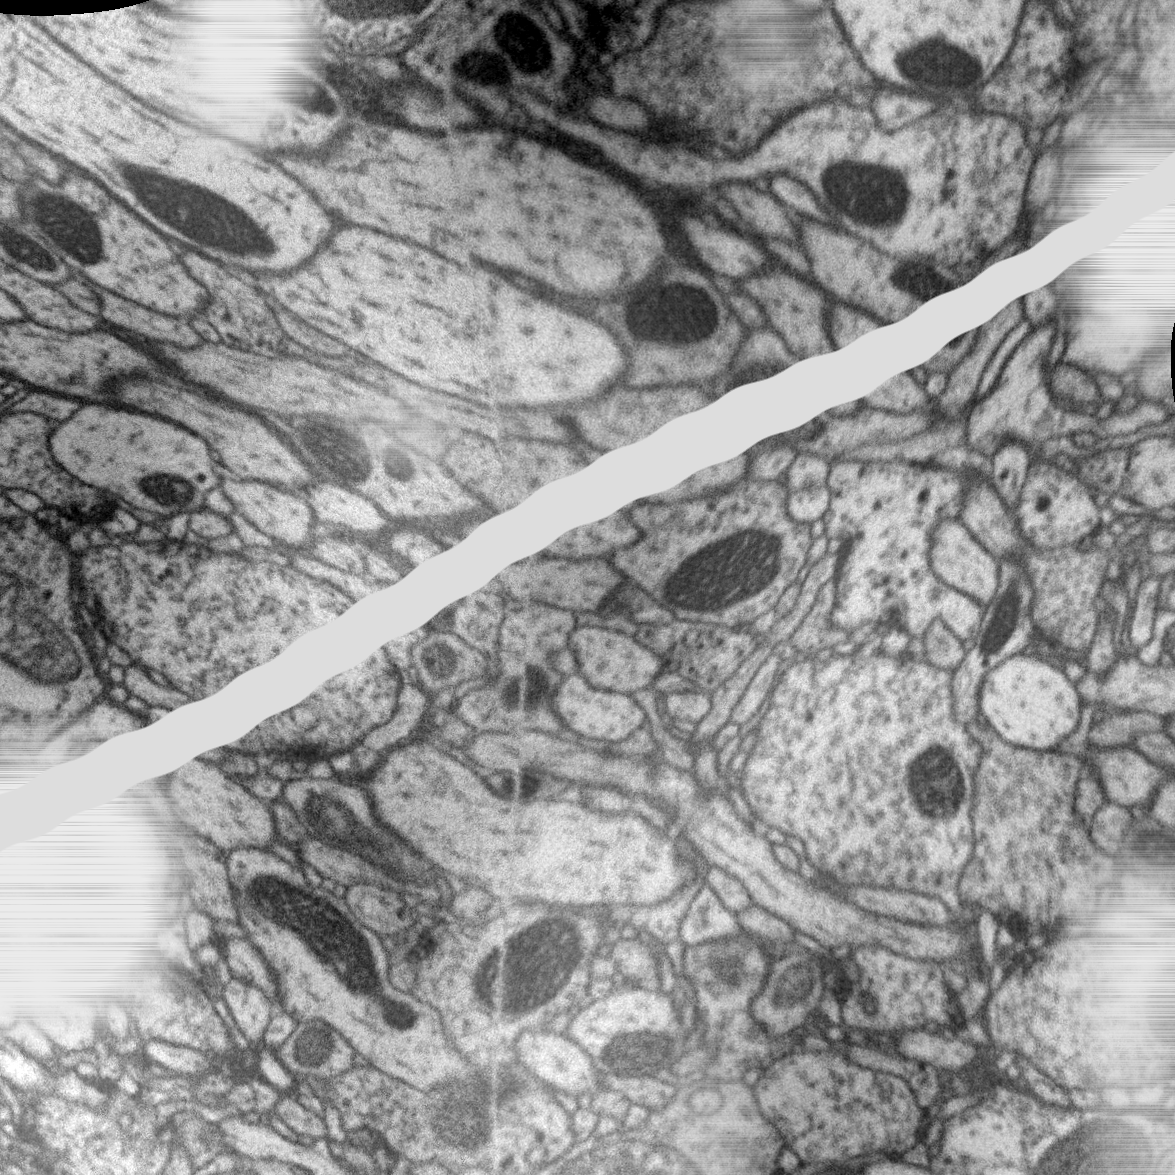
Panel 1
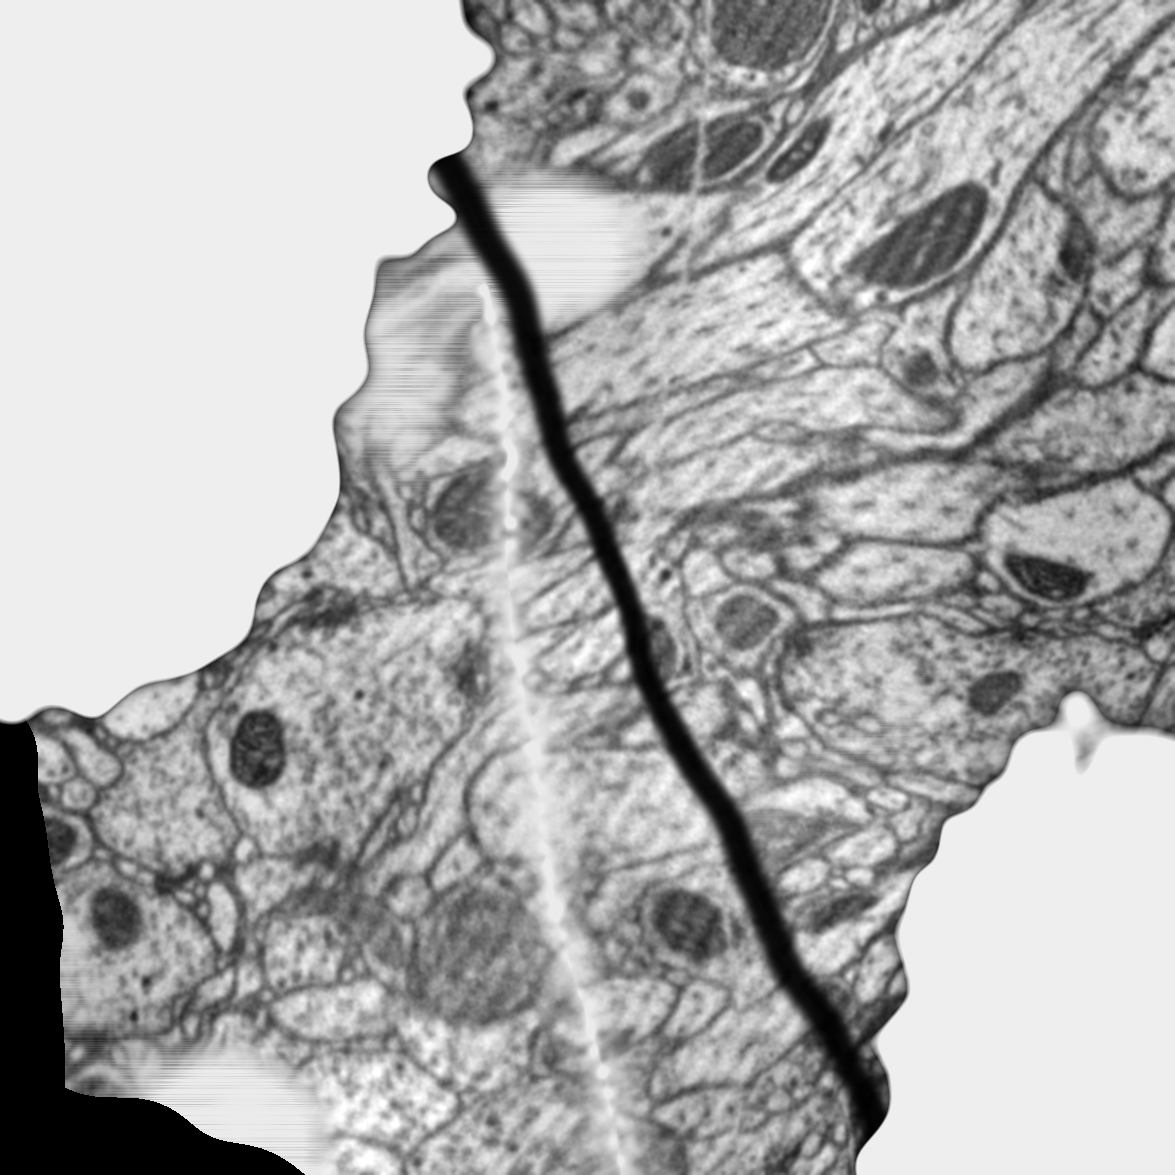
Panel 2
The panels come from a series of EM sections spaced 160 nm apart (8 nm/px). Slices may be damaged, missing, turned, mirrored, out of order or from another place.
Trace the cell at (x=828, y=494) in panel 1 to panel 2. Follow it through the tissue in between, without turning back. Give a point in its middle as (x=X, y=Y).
(x=447, y=456)

